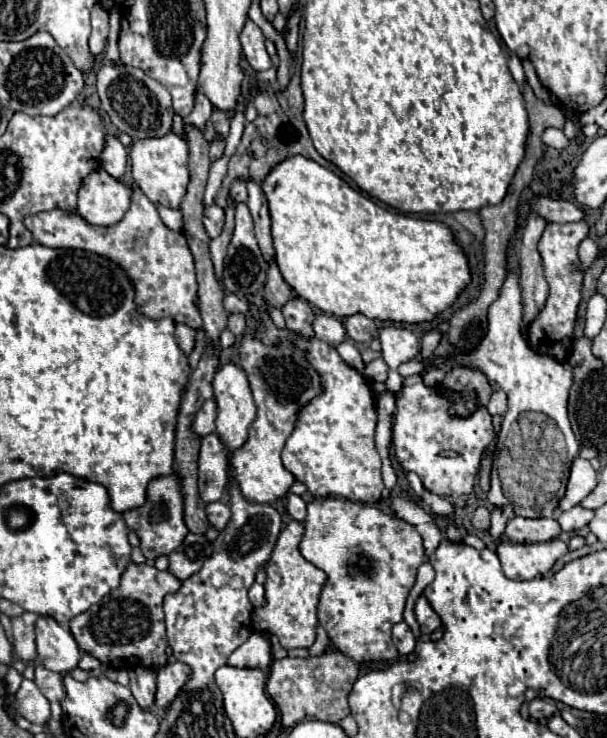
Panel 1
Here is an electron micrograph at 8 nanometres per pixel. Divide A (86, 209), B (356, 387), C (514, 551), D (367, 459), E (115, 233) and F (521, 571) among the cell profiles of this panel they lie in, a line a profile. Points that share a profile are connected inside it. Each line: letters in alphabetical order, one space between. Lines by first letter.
A
B D
C F
E

